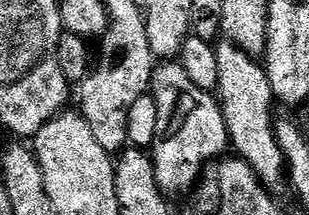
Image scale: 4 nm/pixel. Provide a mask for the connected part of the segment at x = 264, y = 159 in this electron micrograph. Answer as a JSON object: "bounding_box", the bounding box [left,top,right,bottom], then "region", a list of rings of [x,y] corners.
{"bounding_box":[215,41,285,189],"region":[[[223,41],[215,47],[217,53],[217,73],[221,77],[217,98],[227,122],[230,146],[235,147],[234,154],[243,159],[253,169],[263,186],[276,189],[285,183],[285,160],[283,150],[279,148],[276,120],[271,120],[271,106],[277,100],[267,68],[254,55],[247,55],[236,43]]]}

